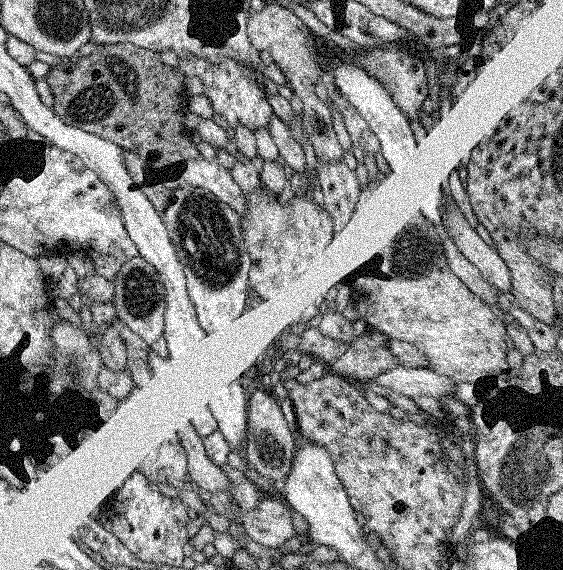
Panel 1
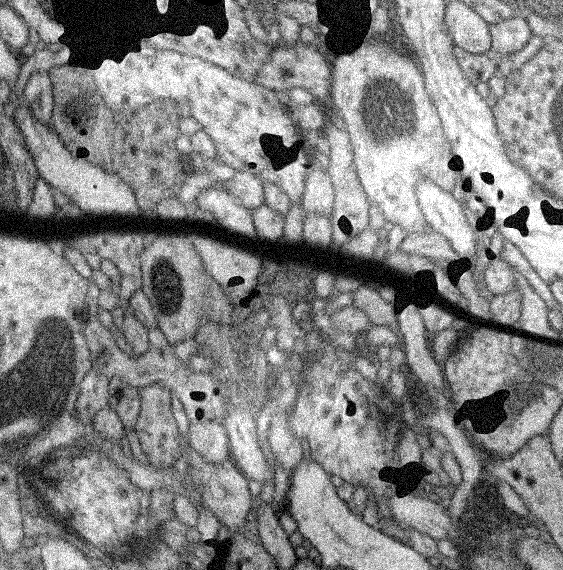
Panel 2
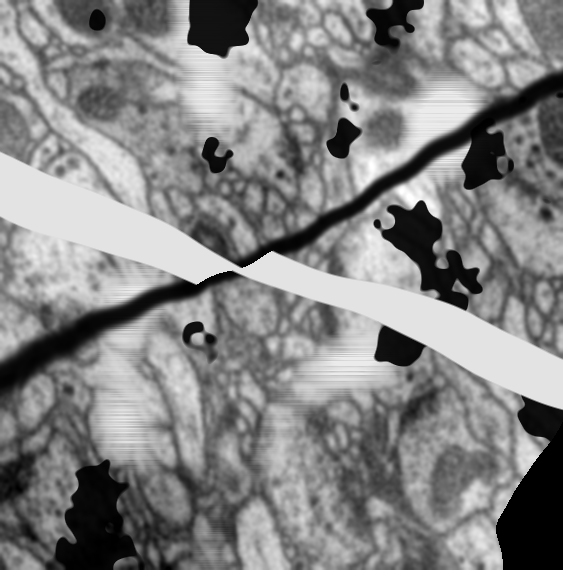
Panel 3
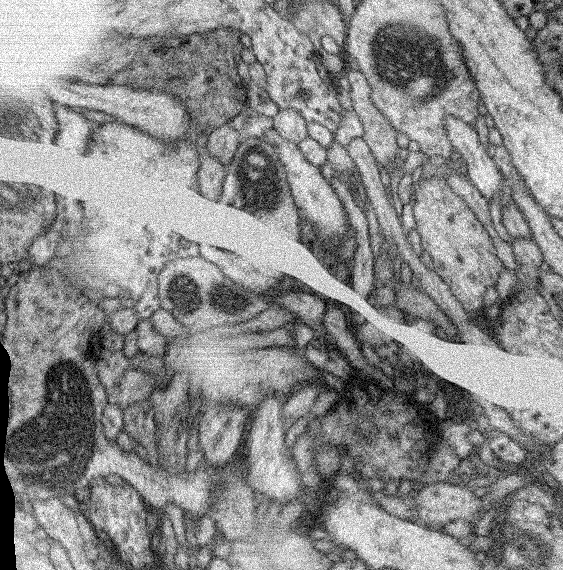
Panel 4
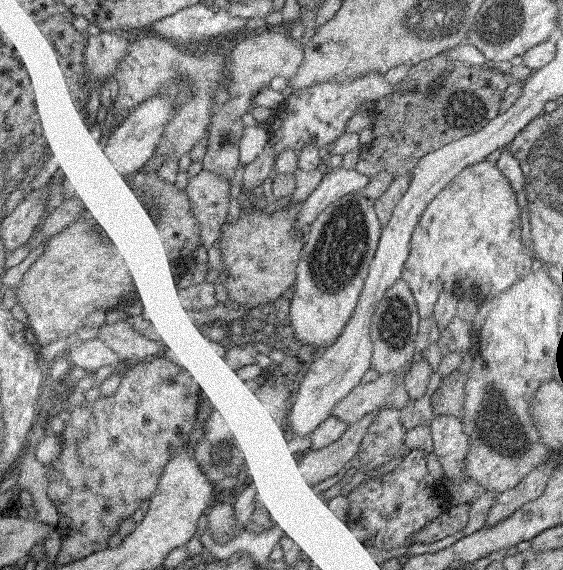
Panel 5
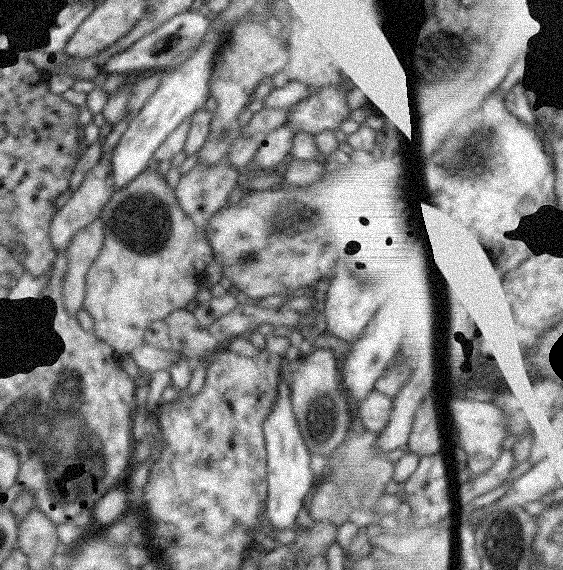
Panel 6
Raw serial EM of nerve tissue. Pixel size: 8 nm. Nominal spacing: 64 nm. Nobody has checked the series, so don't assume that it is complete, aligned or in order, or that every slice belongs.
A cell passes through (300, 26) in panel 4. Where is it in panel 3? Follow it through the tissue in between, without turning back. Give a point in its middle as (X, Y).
(307, 85)

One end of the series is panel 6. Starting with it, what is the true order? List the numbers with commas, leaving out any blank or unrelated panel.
6, 1, 5, 3, 2, 4

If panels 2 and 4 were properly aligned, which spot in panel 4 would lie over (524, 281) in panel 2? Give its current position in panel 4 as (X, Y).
(537, 218)

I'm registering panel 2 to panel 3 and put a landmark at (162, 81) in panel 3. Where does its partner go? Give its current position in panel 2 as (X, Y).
(143, 69)

